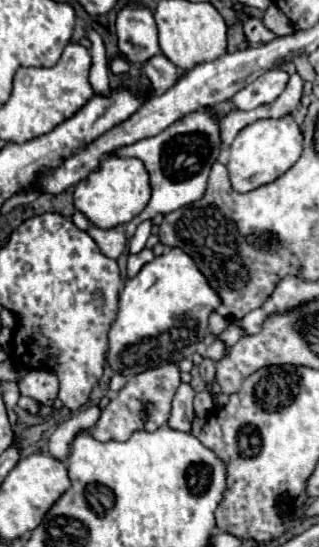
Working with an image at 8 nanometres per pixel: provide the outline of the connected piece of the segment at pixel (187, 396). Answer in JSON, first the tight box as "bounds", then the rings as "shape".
{"bounds":[169,384,195,432],"shape":[[[181,384],[173,398],[173,410],[169,418],[169,426],[173,430],[183,430],[183,432],[191,430],[191,422],[195,418],[193,398],[195,398],[195,390],[191,388],[191,384]]]}

